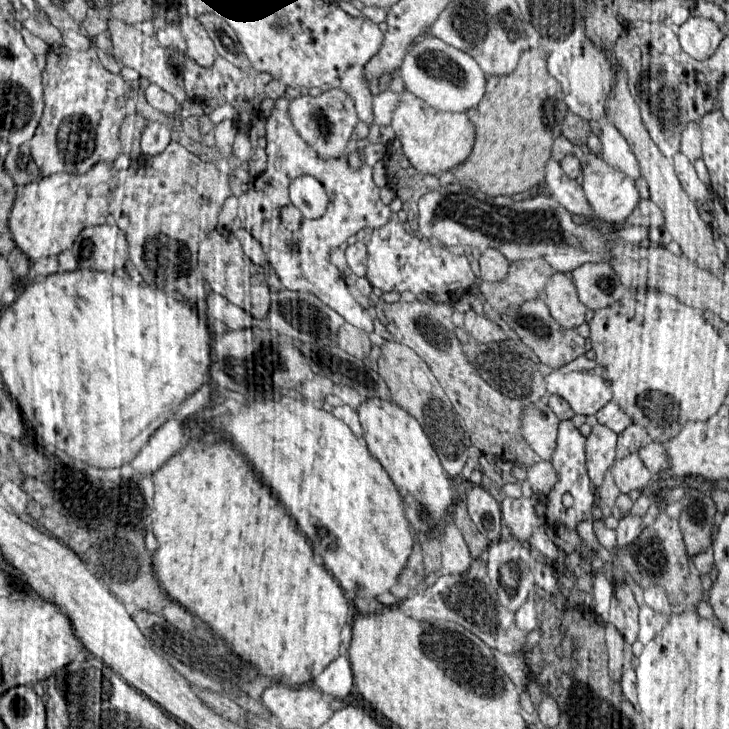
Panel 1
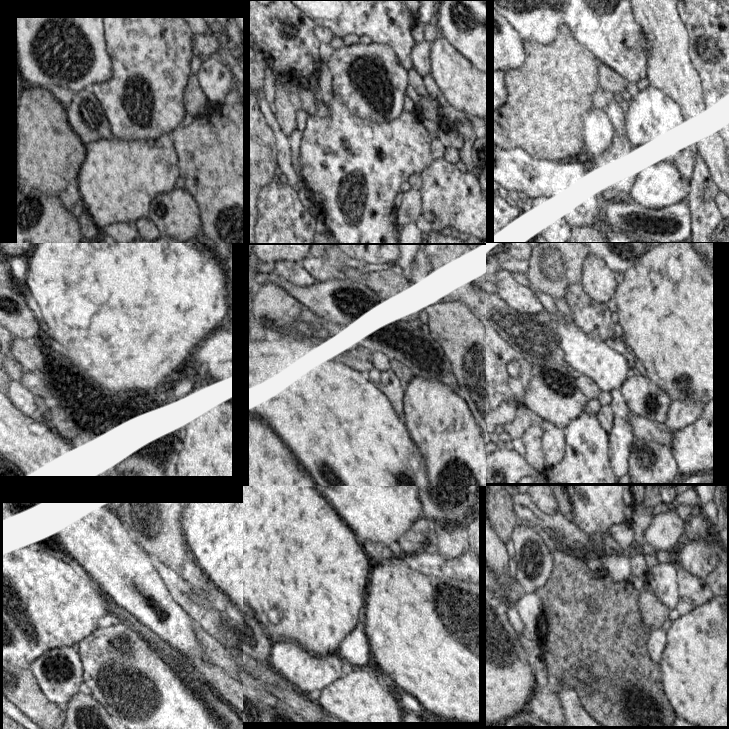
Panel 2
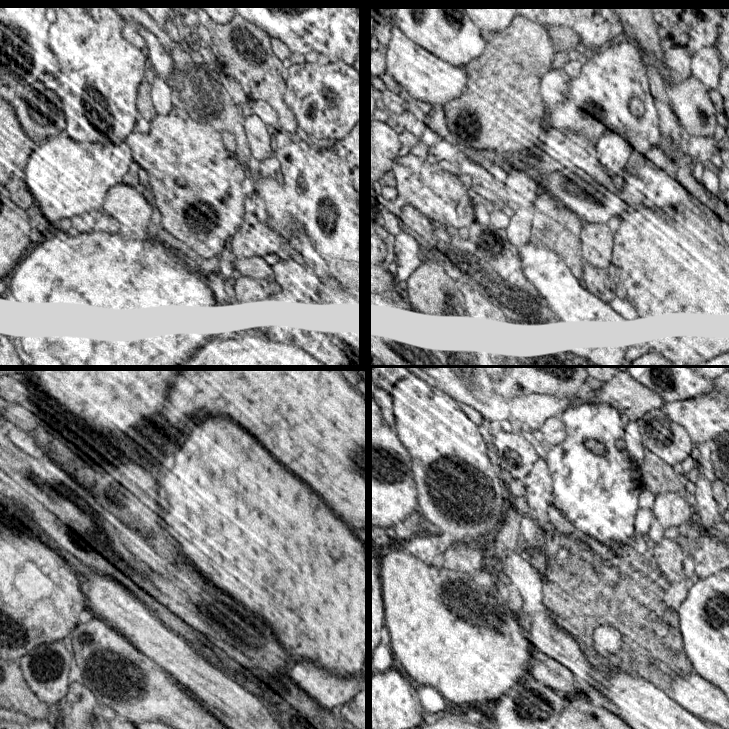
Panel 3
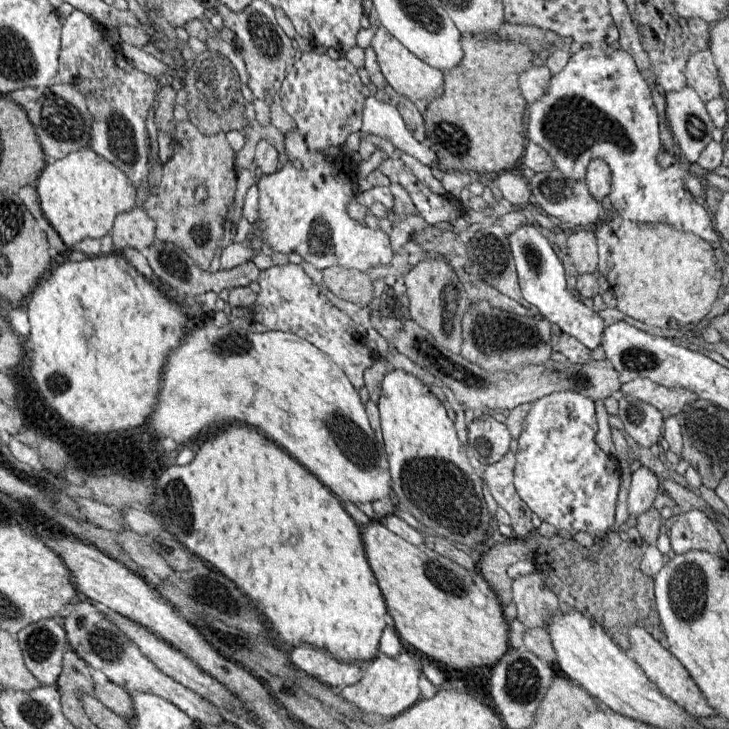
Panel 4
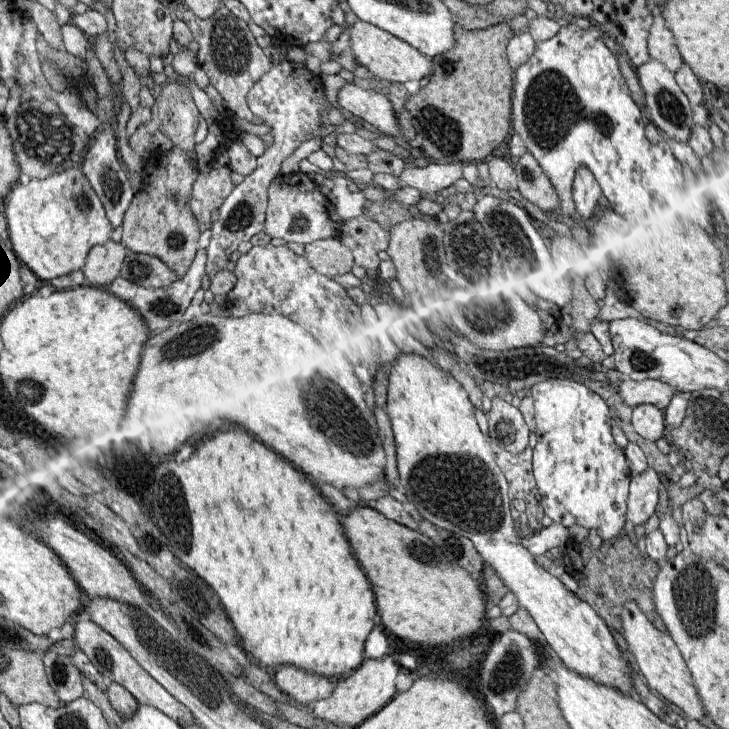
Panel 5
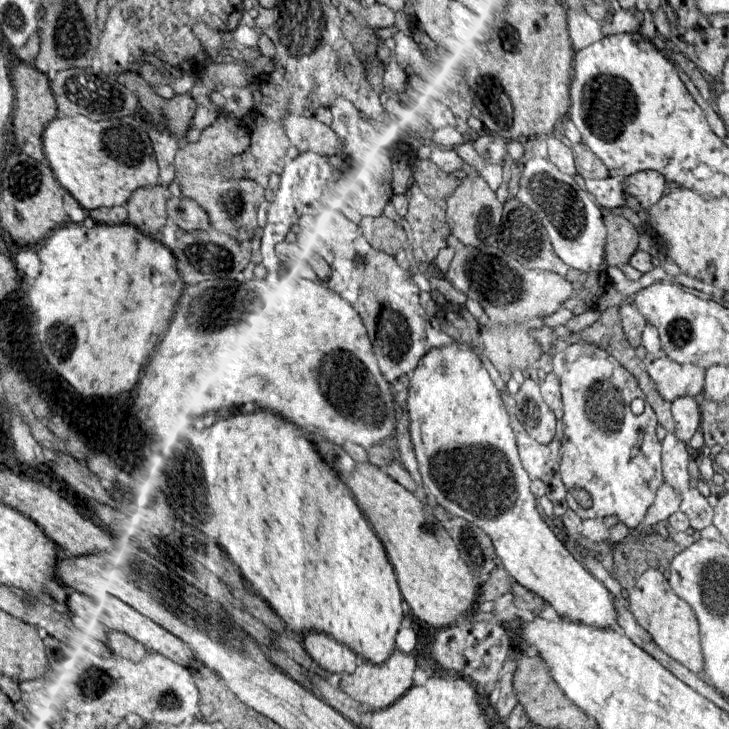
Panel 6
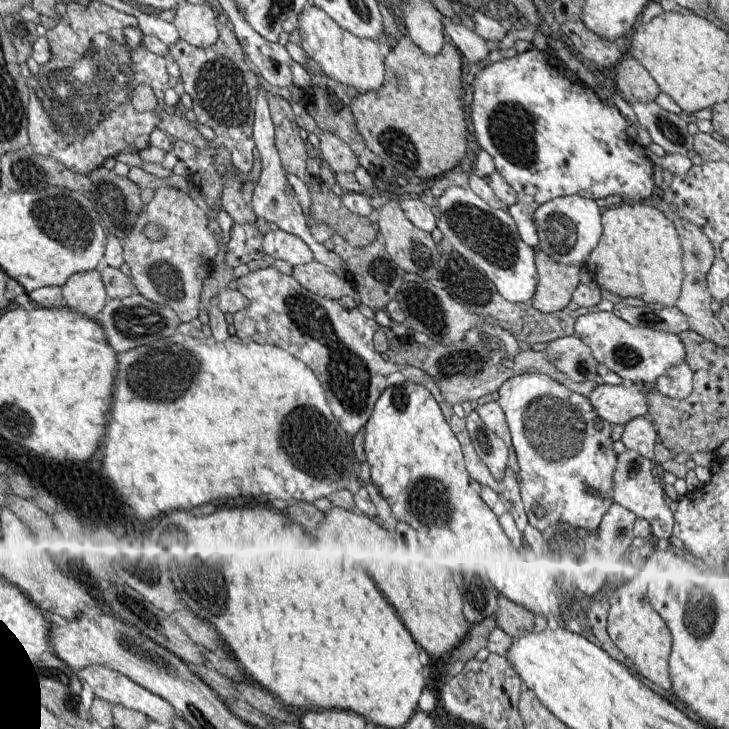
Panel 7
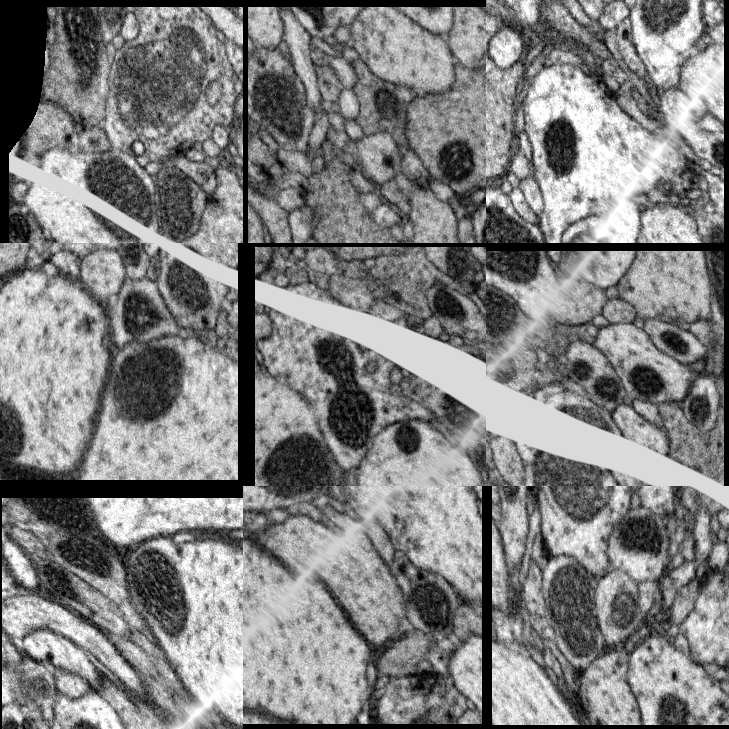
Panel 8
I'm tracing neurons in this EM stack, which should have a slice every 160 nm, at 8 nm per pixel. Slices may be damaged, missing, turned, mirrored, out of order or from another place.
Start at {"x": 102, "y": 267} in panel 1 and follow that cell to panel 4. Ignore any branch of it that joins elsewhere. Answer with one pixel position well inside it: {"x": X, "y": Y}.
{"x": 138, "y": 229}

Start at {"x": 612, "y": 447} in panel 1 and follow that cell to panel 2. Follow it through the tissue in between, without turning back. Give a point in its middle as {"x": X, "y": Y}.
{"x": 622, "y": 437}

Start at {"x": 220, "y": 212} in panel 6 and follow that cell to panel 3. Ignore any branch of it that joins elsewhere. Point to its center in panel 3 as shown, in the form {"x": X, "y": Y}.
{"x": 195, "y": 176}

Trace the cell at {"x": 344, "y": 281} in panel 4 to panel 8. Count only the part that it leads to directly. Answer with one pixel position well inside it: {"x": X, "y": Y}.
{"x": 352, "y": 292}

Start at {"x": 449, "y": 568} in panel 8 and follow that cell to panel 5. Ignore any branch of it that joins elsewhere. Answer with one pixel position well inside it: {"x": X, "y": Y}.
{"x": 449, "y": 473}

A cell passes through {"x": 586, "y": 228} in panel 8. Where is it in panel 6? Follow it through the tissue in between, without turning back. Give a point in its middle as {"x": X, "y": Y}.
{"x": 644, "y": 188}

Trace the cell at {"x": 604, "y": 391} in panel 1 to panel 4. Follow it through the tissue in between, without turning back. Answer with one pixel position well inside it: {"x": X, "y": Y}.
{"x": 544, "y": 282}

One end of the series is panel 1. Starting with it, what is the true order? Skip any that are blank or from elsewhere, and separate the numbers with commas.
1, 2, 3, 4, 5, 6, 7, 8

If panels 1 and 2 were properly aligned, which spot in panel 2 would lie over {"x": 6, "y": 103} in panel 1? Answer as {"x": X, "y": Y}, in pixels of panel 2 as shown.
{"x": 73, "y": 46}

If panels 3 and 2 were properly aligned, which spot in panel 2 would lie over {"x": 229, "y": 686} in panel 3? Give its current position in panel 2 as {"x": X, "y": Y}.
{"x": 209, "y": 694}

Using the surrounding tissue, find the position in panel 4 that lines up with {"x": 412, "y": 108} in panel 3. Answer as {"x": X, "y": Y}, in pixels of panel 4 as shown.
{"x": 406, "y": 112}

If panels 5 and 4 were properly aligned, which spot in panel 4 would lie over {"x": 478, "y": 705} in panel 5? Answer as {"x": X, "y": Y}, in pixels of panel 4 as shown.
{"x": 484, "y": 723}

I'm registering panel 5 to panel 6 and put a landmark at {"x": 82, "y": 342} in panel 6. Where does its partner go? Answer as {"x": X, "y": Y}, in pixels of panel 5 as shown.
{"x": 41, "y": 396}

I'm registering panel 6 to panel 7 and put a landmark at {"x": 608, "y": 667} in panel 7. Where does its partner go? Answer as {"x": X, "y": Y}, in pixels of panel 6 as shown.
{"x": 614, "y": 641}

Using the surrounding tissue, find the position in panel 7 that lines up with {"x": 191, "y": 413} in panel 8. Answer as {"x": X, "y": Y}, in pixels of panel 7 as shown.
{"x": 194, "y": 399}

